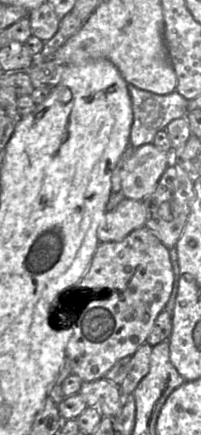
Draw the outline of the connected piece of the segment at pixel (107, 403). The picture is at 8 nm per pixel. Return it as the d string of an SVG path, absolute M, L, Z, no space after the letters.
M106 378L83 382L80 394L86 404L98 409L102 416L116 416L119 412L120 387Z

